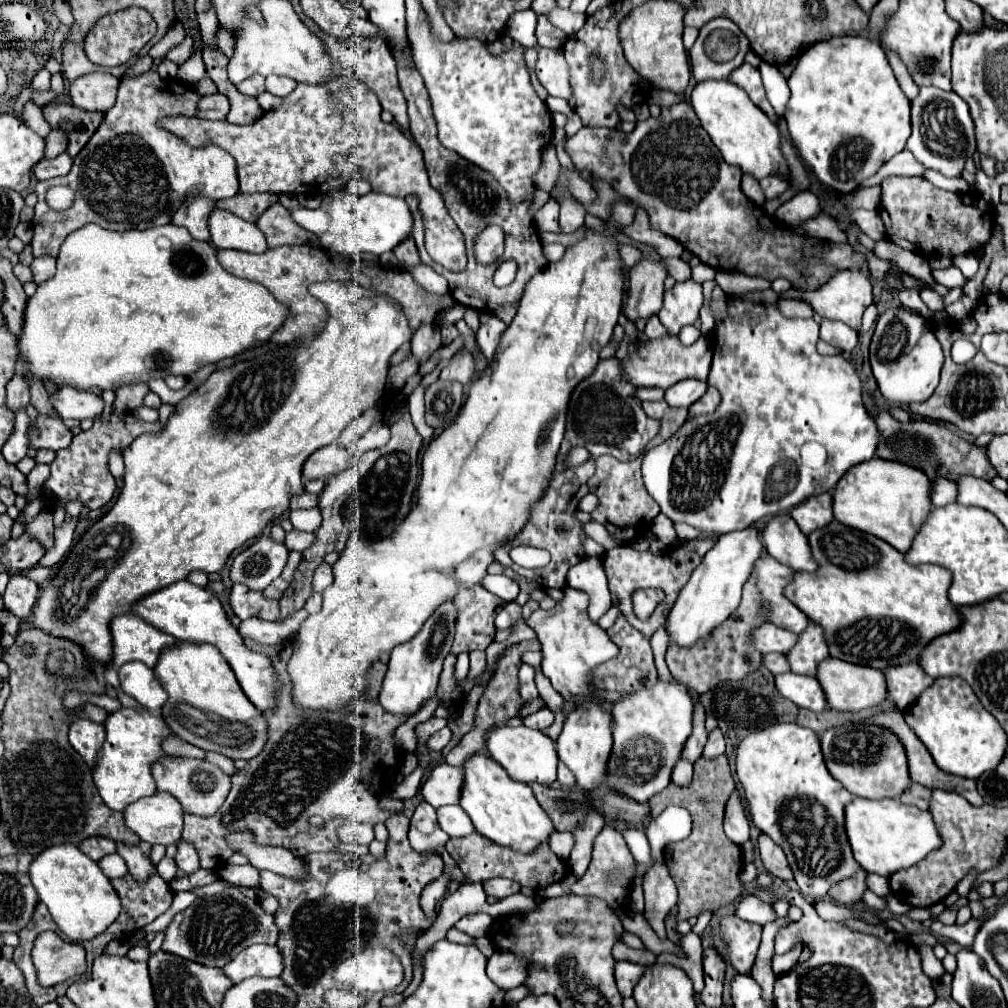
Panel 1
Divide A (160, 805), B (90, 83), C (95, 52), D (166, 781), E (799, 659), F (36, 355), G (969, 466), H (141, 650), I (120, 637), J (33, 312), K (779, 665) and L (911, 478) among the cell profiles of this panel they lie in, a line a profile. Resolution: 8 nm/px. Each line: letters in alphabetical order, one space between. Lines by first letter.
A
B
C
D
E
F J
G
H I
K
L

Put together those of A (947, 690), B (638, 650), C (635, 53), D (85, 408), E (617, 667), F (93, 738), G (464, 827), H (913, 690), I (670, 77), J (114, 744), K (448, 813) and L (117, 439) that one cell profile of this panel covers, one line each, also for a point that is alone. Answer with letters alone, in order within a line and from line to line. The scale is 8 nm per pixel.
A
B E
C I
D
F
G K
H
J
L

